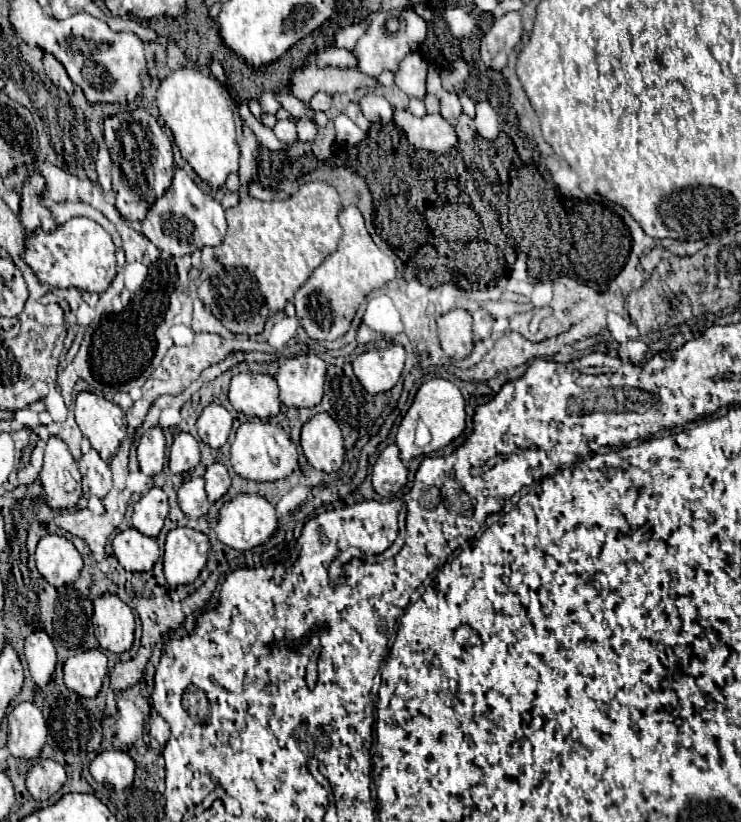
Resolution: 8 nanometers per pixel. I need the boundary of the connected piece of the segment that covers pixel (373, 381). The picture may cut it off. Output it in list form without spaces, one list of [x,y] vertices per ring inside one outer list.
[[[390,344],[384,350],[368,350],[354,358],[354,374],[368,394],[382,394],[396,386],[404,370],[404,348]]]

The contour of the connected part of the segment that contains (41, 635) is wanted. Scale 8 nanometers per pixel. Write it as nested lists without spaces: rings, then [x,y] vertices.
[[[34,632],[26,638],[24,654],[30,670],[30,678],[34,682],[34,692],[42,692],[52,680],[56,666],[56,650],[46,632]]]

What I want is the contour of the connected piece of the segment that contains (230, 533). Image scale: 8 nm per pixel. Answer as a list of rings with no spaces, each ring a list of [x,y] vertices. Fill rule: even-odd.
[[[238,494],[230,502],[226,502],[220,508],[220,520],[216,526],[216,536],[222,544],[234,548],[234,550],[250,550],[260,544],[264,544],[278,528],[278,518],[274,506],[256,494]]]

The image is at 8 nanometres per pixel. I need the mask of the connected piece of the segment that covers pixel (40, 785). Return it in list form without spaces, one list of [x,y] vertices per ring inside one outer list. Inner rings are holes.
[[[40,760],[26,776],[26,788],[36,802],[48,800],[66,784],[66,772],[62,764],[54,760]]]

